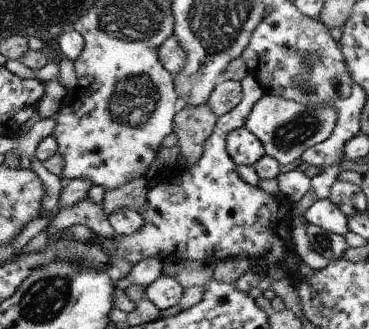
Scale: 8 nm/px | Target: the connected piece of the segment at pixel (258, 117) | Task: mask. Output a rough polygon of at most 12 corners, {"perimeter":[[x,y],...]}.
{"perimeter":[[263,93],[244,126],[285,165],[333,133],[329,102]]}

